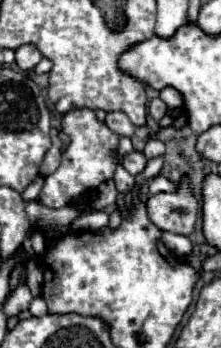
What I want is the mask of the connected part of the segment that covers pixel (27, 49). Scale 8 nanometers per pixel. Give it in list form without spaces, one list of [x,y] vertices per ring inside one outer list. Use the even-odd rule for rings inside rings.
[[[22,44],[22,46],[16,50],[16,64],[18,64],[22,70],[32,70],[40,60],[42,60],[40,50],[38,50],[34,44]]]

